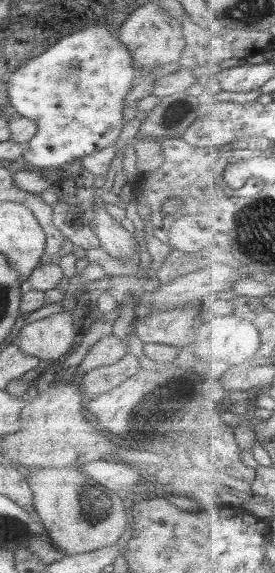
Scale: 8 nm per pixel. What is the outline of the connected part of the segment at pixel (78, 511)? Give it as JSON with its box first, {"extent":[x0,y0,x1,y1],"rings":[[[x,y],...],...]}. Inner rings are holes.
{"extent":[26,468,126,555],"rings":[[[76,468],[70,470],[30,470],[26,486],[32,492],[32,508],[36,520],[44,527],[51,545],[62,555],[92,552],[112,546],[126,529],[126,514],[122,499],[116,493],[88,479]]]}

